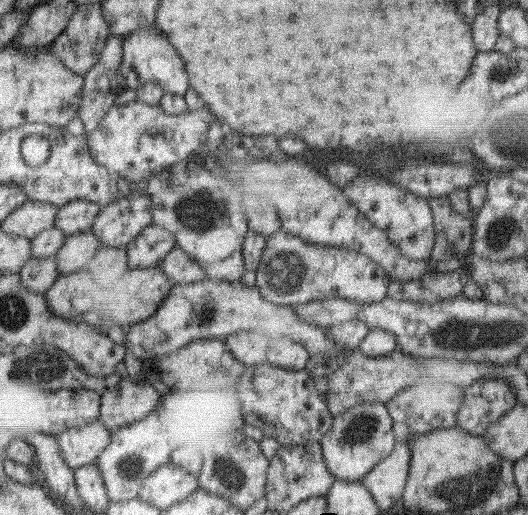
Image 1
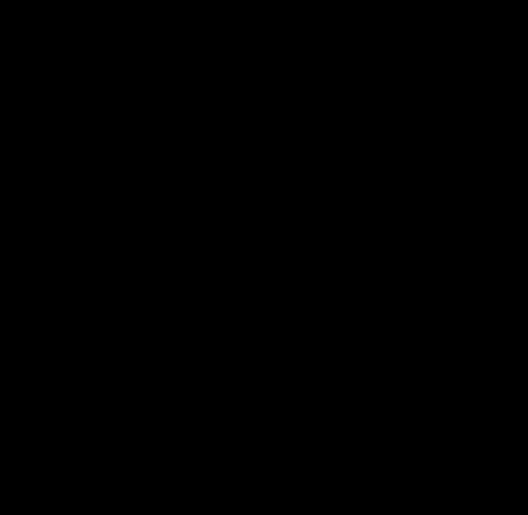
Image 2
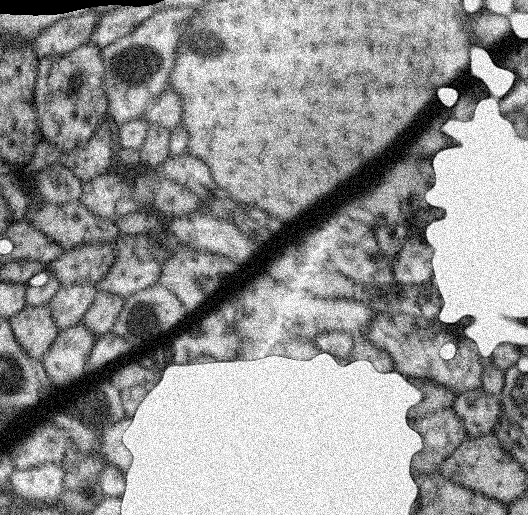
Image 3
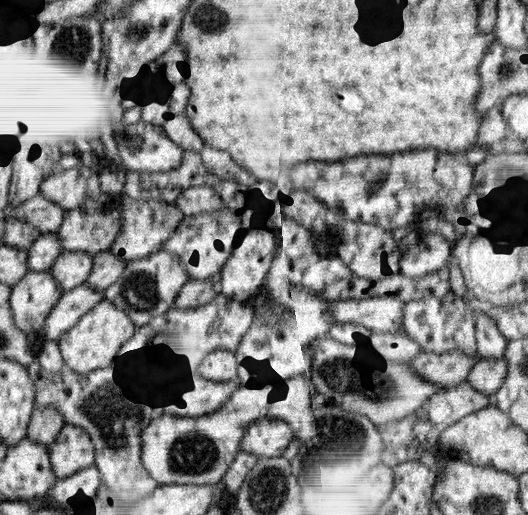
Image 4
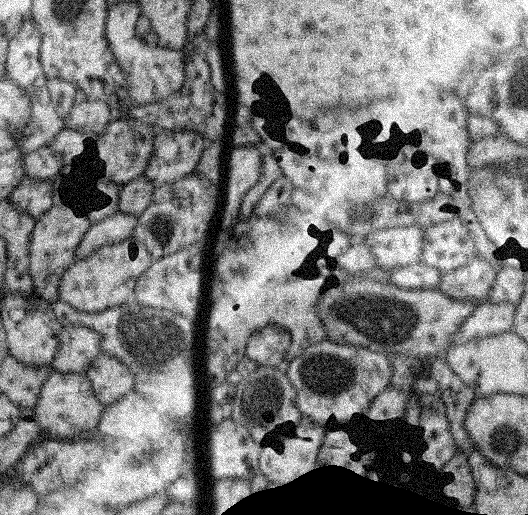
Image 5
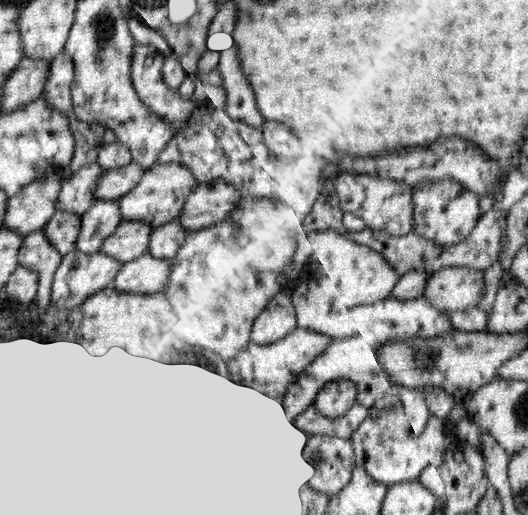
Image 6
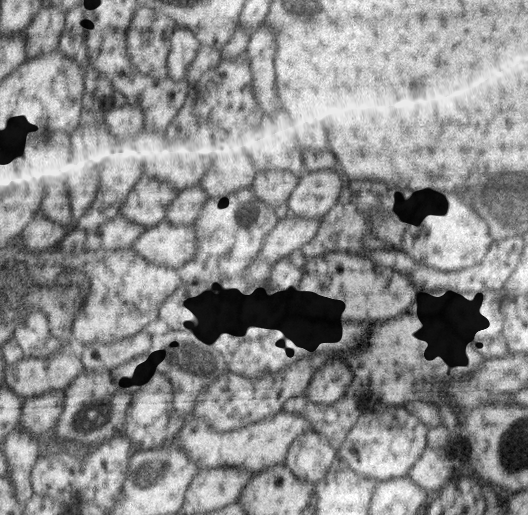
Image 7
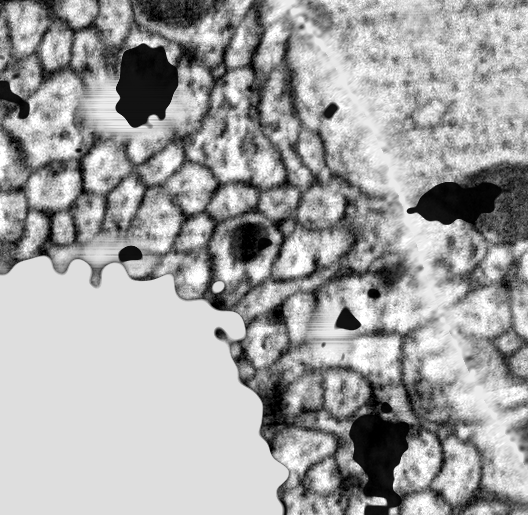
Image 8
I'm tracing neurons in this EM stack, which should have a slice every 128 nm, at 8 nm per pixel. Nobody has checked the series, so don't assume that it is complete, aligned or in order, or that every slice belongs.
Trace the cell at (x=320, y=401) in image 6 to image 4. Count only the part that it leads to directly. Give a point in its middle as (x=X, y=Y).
(x=267, y=438)

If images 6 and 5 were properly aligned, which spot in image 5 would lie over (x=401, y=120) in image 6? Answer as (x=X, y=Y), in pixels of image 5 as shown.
(x=343, y=94)

